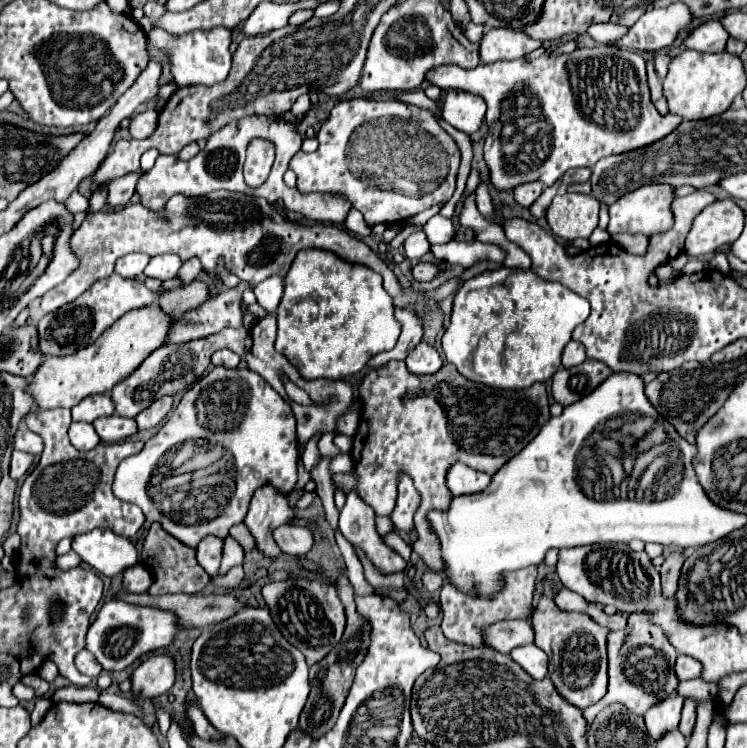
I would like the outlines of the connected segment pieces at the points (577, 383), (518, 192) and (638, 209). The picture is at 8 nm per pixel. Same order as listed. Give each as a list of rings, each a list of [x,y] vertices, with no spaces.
[[[584,360],[574,368],[558,368],[552,378],[552,396],[558,404],[570,406],[580,398],[594,392],[612,370],[598,360]]]
[[[540,182],[522,184],[520,188],[514,190],[514,200],[516,200],[520,206],[530,208],[530,206],[536,202],[536,198],[542,194],[542,190],[544,190],[544,184],[540,184]]]
[[[648,184],[638,190],[628,192],[628,196],[618,198],[610,206],[610,224],[608,224],[608,234],[618,234],[618,232],[628,232],[628,234],[656,234],[664,232],[672,226],[672,214],[670,214],[670,204],[674,200],[672,186],[668,184]]]

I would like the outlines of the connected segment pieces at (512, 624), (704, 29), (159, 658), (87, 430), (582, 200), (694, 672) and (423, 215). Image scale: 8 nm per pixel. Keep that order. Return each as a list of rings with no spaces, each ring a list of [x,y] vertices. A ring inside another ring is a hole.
[[[500,620],[482,630],[482,642],[502,654],[508,654],[516,646],[532,644],[534,630],[526,620]]]
[[[706,20],[686,36],[684,46],[698,52],[724,52],[726,40],[728,32],[724,30],[724,26],[718,20]]]
[[[152,654],[132,674],[132,692],[138,698],[158,698],[176,680],[176,662],[170,654]]]
[[[72,422],[70,426],[70,442],[76,450],[92,450],[100,444],[100,436],[96,434],[90,422]]]
[[[558,194],[546,212],[546,220],[554,236],[564,240],[588,238],[598,226],[598,206],[600,202],[590,194]]]
[[[678,656],[674,670],[678,680],[692,680],[700,676],[700,662],[692,660],[690,656]]]
[[[442,202],[442,204],[436,204],[436,206],[432,206],[432,208],[428,208],[428,210],[424,210],[424,212],[420,212],[418,216],[414,216],[412,220],[408,220],[406,222],[406,226],[424,226],[424,222],[428,220],[428,218],[432,218],[434,214],[438,214],[440,210],[442,210],[442,206],[444,206],[446,202]]]

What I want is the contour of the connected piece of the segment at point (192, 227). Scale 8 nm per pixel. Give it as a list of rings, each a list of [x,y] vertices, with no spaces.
[[[216,190],[208,196],[176,194],[166,202],[164,216],[150,212],[142,204],[130,204],[114,212],[88,214],[82,226],[70,238],[70,246],[72,252],[80,258],[80,266],[60,286],[42,296],[44,314],[70,304],[96,280],[108,278],[114,270],[114,262],[128,252],[142,252],[148,256],[178,254],[182,262],[198,258],[202,270],[208,274],[218,274],[218,264],[222,262],[228,272],[236,274],[242,282],[248,284],[248,288],[254,288],[258,282],[272,274],[280,274],[284,278],[300,250],[322,248],[334,252],[348,262],[366,264],[368,268],[378,272],[384,278],[384,290],[392,298],[402,292],[394,272],[372,252],[372,248],[368,248],[362,240],[350,236],[344,228],[330,224],[306,226],[290,222],[282,218],[276,212],[274,204],[270,204],[268,200],[226,190]]]

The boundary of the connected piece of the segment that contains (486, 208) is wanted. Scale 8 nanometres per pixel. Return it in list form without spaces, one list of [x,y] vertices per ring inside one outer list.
[[[480,184],[478,190],[476,190],[476,204],[478,204],[478,210],[482,216],[492,216],[492,202],[490,202],[490,196],[488,196],[488,184]]]

